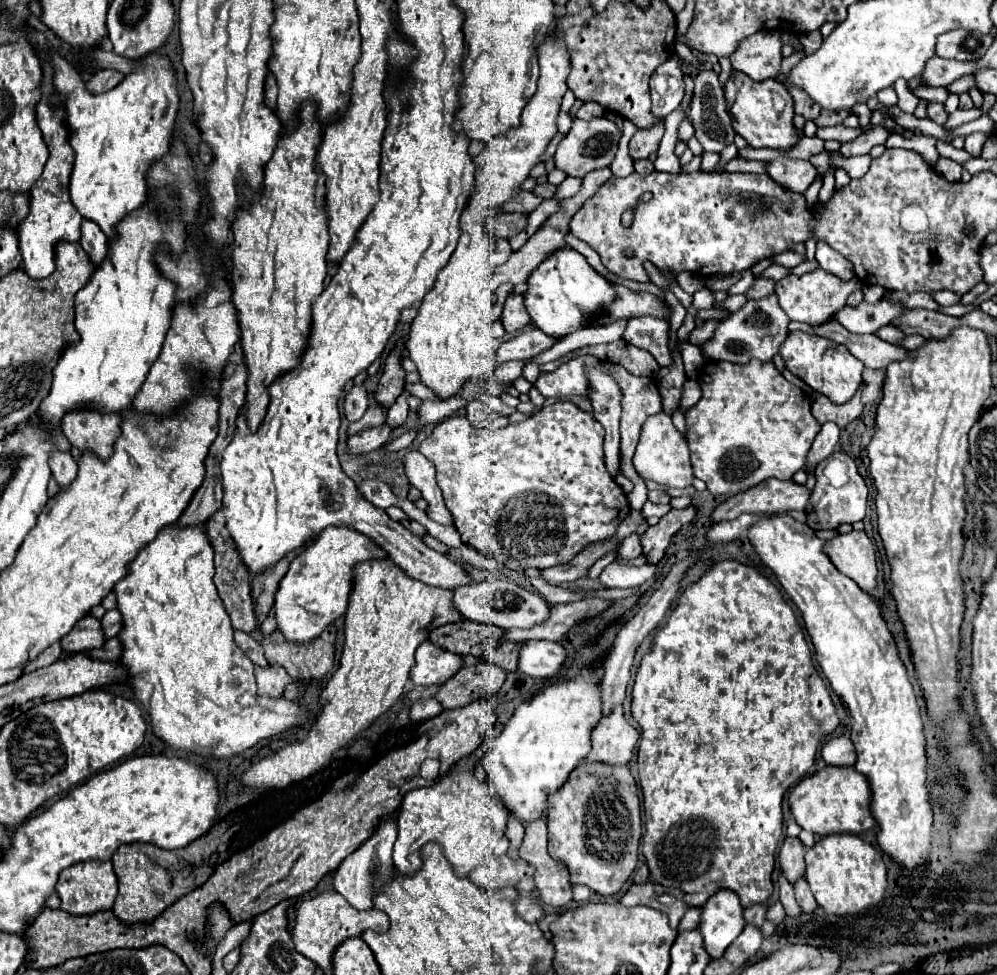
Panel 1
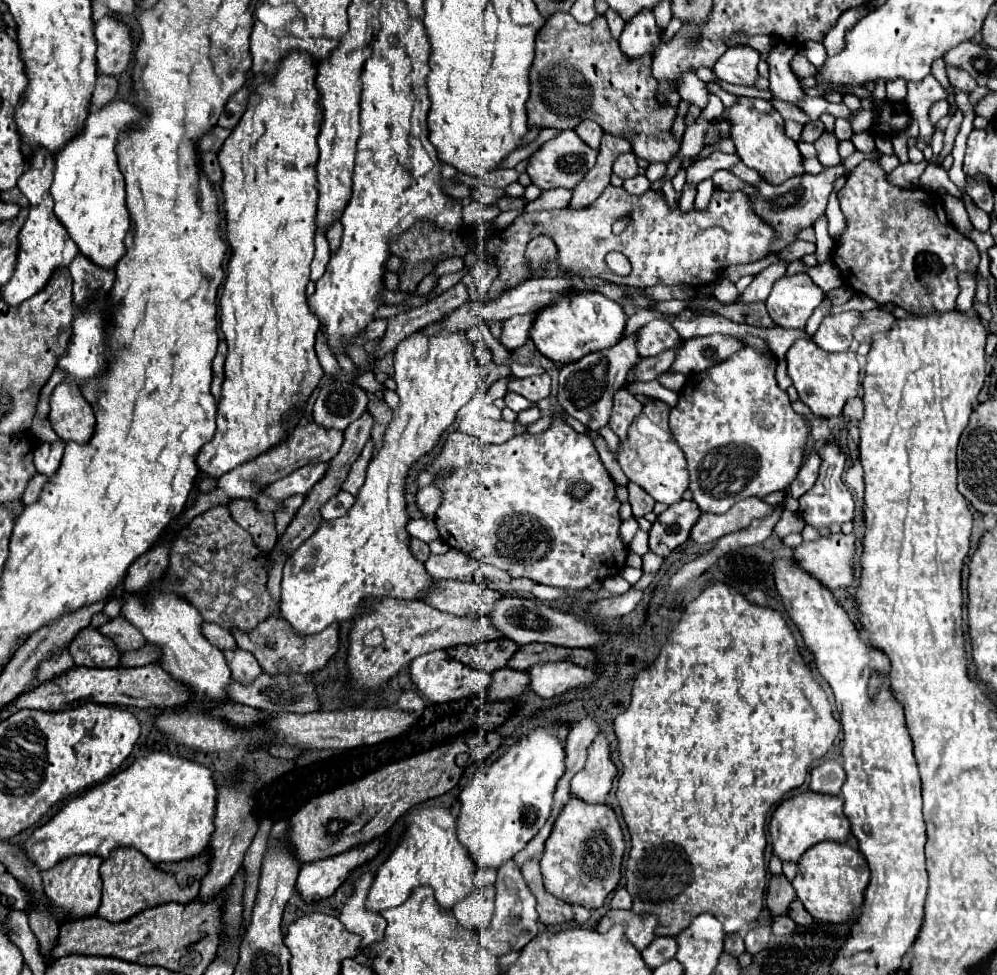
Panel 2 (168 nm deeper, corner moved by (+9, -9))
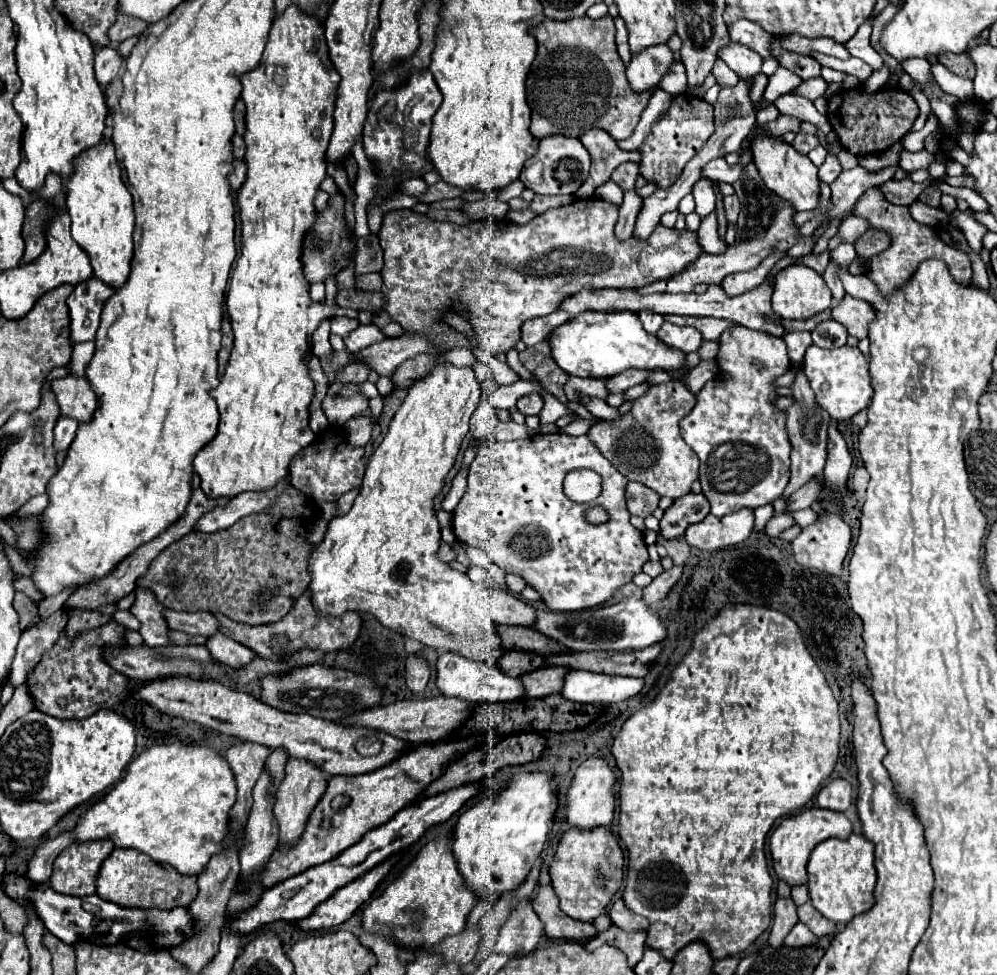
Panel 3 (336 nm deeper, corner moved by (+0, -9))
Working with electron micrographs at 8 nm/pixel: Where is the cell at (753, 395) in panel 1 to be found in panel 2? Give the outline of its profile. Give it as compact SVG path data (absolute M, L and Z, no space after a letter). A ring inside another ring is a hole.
M741 349L731 359L687 379L679 391L679 403L671 409L669 429L685 453L691 475L693 501L701 511L725 513L731 505L745 497L765 497L773 491L787 489L801 469L805 457L805 441L809 429L803 417L791 409L791 401L775 381L777 361L771 353L757 353L753 349Z

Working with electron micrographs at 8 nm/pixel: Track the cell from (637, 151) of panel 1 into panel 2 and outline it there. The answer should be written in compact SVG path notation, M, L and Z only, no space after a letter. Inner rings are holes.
M633 151L623 153L621 157L617 157L617 161L613 165L613 173L619 175L619 177L623 177L623 179L635 177L637 175L637 169L639 169L639 165L637 165L637 157L635 157Z

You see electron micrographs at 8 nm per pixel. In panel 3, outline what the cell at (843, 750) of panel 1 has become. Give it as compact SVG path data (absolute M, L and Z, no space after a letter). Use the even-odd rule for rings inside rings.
M844 779L830 781L826 787L822 787L822 791L816 797L818 807L840 813L844 813L850 807L850 803L852 803L852 787Z

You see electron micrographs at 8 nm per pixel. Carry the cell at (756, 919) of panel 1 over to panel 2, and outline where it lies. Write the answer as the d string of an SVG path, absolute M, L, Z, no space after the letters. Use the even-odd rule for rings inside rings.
M733 933L733 935L727 935L725 937L725 951L731 953L731 955L741 955L745 951L745 943L743 943L743 937L739 933Z

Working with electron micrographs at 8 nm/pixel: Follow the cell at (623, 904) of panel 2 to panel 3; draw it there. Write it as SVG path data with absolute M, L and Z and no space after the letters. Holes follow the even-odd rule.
M618 899L612 905L610 917L612 917L614 925L618 925L624 931L646 931L648 929L648 921L642 915L636 915L630 909L626 909L626 905L624 905L622 899Z

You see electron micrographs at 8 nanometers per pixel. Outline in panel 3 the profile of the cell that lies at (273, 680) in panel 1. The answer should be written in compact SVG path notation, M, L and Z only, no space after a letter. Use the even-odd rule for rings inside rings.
M222 633L212 635L206 641L206 649L210 651L210 657L214 657L214 661L226 663L228 667L244 667L254 657L254 653L248 647L230 641L230 637L224 637Z

